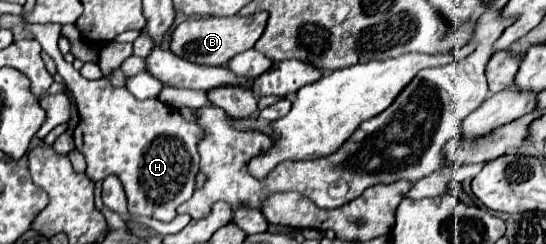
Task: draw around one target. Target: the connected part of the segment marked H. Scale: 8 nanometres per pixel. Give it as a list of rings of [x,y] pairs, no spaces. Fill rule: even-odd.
[[[25,24],[25,30],[33,34],[33,38],[41,44],[41,48],[55,60],[57,72],[61,74],[67,88],[73,92],[77,108],[79,108],[79,124],[73,132],[75,150],[79,150],[85,156],[87,162],[87,176],[97,182],[99,176],[117,174],[123,182],[123,188],[127,192],[129,200],[129,214],[131,216],[149,216],[161,222],[171,222],[177,216],[177,206],[187,202],[195,190],[195,176],[199,172],[199,154],[197,144],[203,138],[203,130],[195,122],[187,122],[181,118],[181,114],[157,98],[151,100],[137,100],[133,94],[129,94],[125,88],[113,88],[107,78],[89,80],[79,70],[73,68],[73,64],[65,62],[63,54],[57,48],[57,40],[61,34],[59,24]]]

